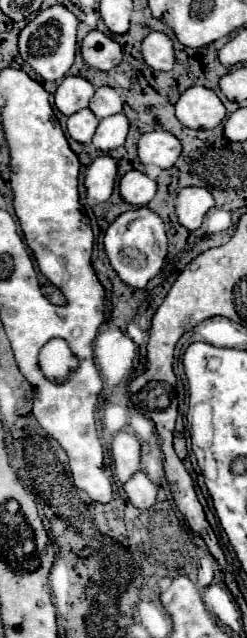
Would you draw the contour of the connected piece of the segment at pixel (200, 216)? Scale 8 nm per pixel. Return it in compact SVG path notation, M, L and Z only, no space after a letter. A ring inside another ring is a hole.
M188 186L188 188L182 188L178 192L176 214L178 214L178 222L184 228L188 228L188 230L200 228L206 212L210 208L214 208L214 196L210 194L208 188Z

